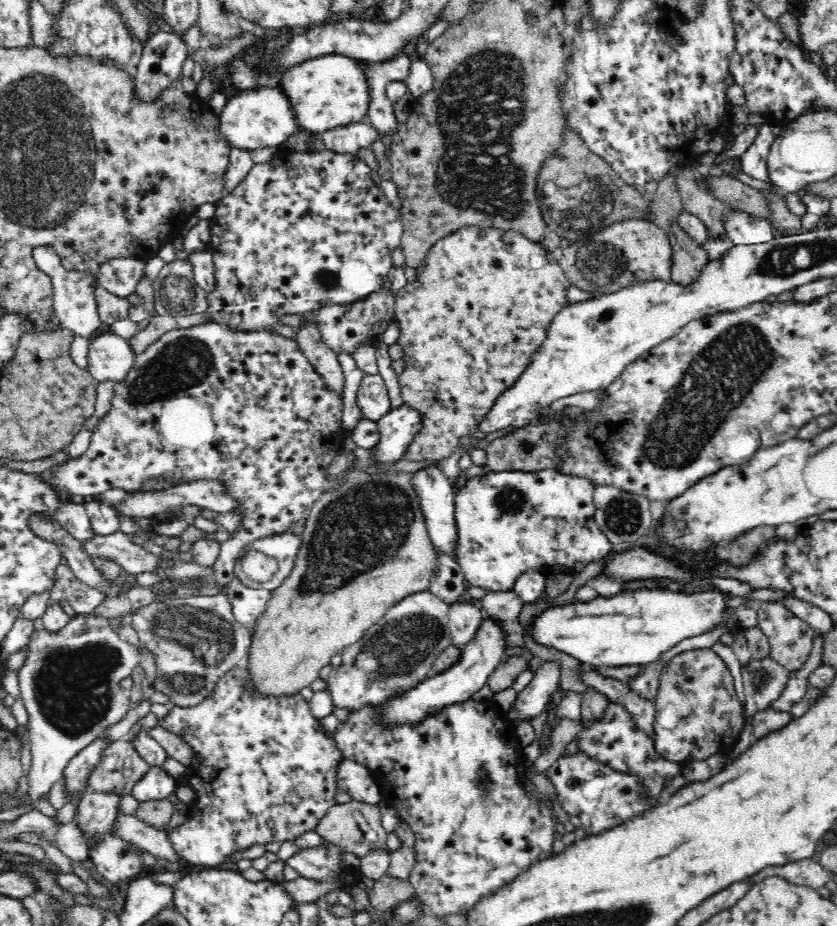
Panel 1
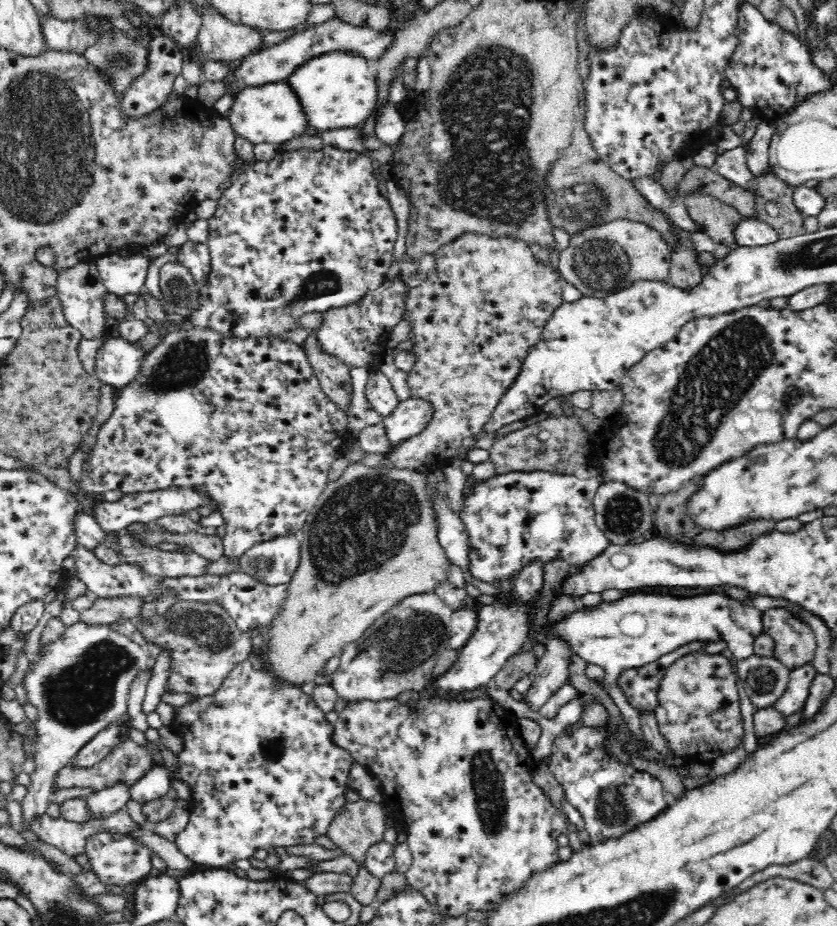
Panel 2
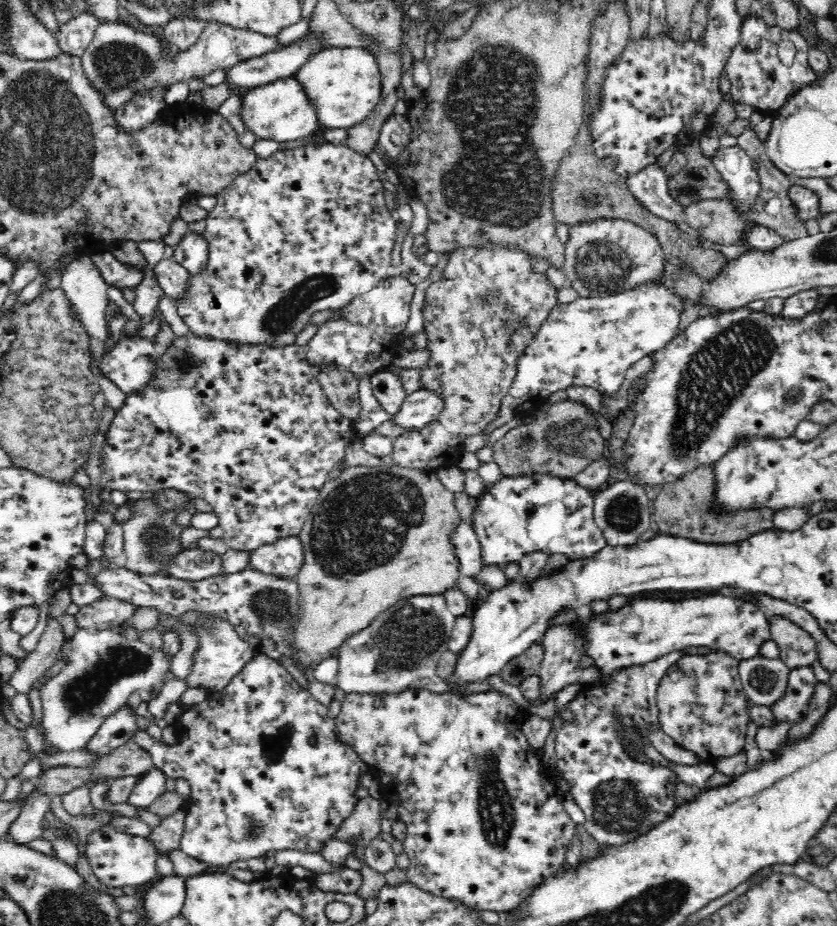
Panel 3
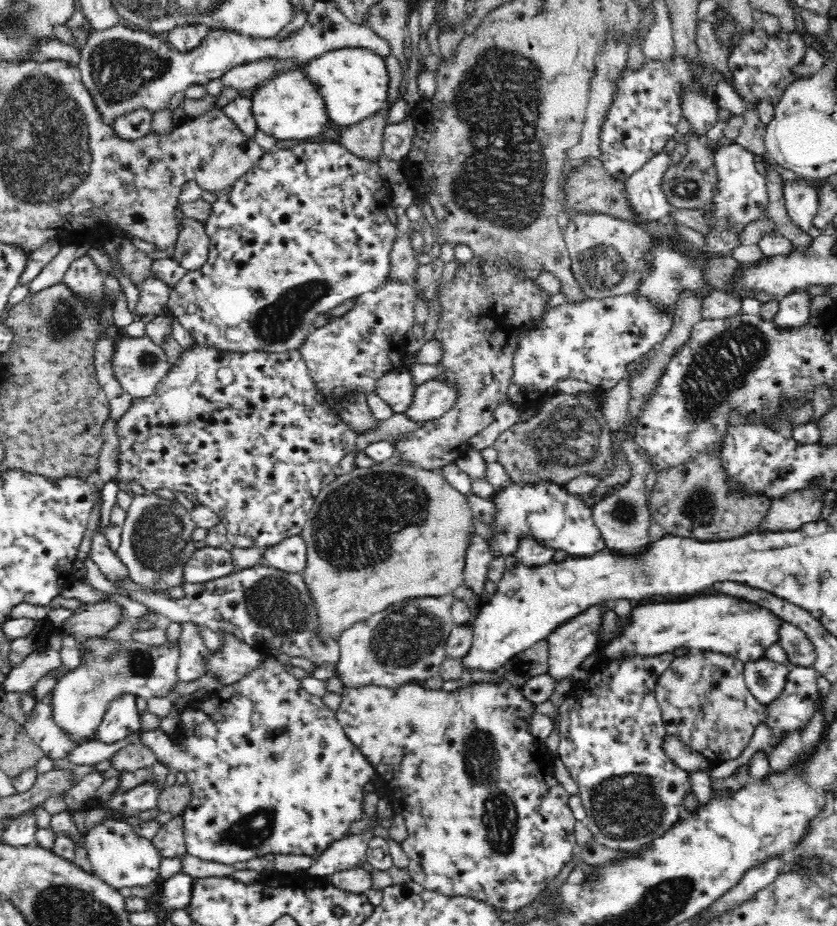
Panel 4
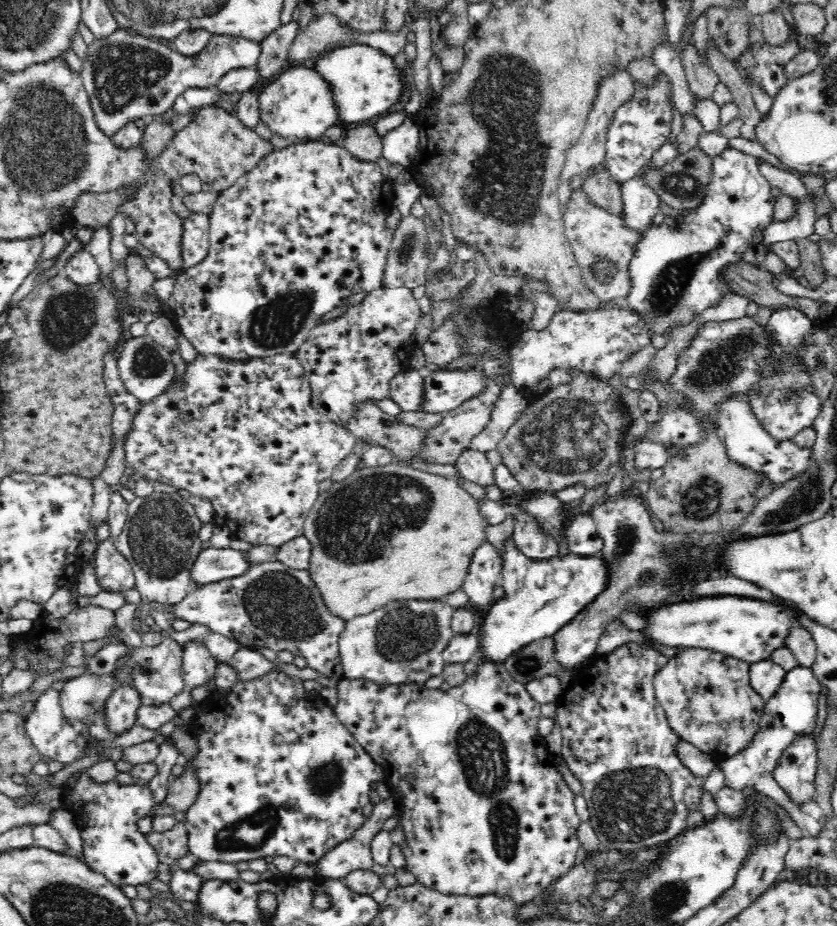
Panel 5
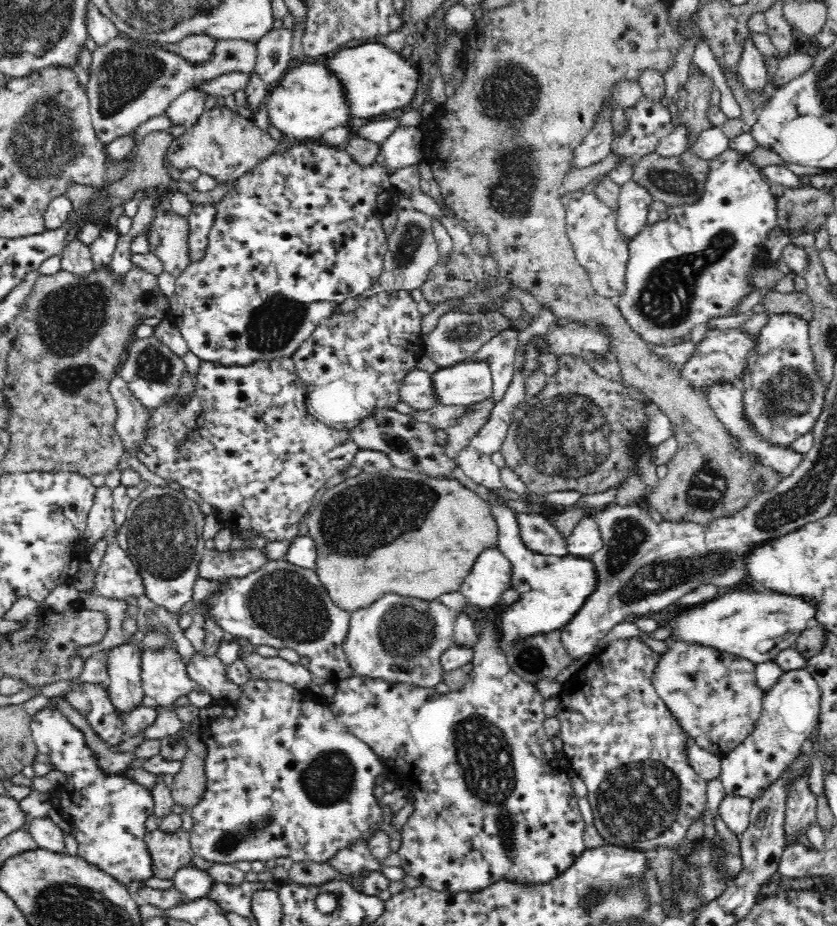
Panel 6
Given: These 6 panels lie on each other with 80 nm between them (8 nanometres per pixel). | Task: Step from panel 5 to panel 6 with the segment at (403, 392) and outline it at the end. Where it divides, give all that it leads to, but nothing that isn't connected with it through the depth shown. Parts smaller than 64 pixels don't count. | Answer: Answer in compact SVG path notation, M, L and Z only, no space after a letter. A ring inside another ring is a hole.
M418 369L411 372L400 388L403 402L416 410L426 410L438 404L438 393L432 383L432 373Z

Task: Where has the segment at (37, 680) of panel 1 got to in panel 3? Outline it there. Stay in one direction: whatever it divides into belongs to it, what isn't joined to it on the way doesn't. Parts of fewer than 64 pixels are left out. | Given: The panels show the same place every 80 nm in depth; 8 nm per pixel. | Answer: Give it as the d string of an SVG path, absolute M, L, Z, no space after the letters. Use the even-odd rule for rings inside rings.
M114 628L104 630L104 633L92 633L91 630L76 629L76 634L66 641L58 660L65 658L66 665L57 675L47 678L39 686L42 704L42 727L46 732L44 736L43 753L52 747L54 753L84 749L91 738L98 732L104 719L112 714L120 705L126 703L132 692L141 692L144 699L150 694L160 693L164 684L170 680L172 658L174 654L166 653L163 648L150 648L138 640L126 640L120 637ZM32 792L18 818L10 825L5 838L16 844L28 844L41 838L45 813L49 810L51 796Z

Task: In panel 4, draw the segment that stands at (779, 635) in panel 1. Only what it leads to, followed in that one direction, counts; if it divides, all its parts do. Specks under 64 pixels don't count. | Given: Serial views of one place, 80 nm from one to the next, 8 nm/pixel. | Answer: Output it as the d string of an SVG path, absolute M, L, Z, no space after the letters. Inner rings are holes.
M785 621L780 634L779 644L786 650L790 662L794 666L812 667L815 663L815 647L805 632Z

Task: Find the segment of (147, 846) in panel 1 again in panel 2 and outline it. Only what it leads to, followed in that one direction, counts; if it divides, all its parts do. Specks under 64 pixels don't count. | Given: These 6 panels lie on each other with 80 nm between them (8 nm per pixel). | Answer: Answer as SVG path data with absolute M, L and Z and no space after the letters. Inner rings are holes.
M146 826L143 830L136 830L127 836L136 837L148 846L149 850L156 853L160 858L166 862L167 866L172 870L178 870L178 872L185 872L185 874L191 874L192 872L199 871L204 868L198 864L195 864L192 859L188 858L183 852L180 852L178 845L174 842L168 842L160 835L156 836L150 831L150 826Z

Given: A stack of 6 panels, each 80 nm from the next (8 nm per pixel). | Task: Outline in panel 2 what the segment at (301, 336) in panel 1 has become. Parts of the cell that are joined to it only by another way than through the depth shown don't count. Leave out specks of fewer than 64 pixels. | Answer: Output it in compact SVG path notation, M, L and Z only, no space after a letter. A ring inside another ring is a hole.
M314 331L309 332L302 346L306 349L314 374L320 381L322 392L342 412L350 412L352 410L354 386L352 386L349 367L337 361L334 357L321 353Z

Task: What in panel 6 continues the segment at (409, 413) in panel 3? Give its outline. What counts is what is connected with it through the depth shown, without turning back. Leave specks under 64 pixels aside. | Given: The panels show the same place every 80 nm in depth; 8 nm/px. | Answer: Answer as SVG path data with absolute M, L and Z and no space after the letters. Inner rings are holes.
M488 359L460 361L432 374L438 403L476 405L493 395L492 367Z

